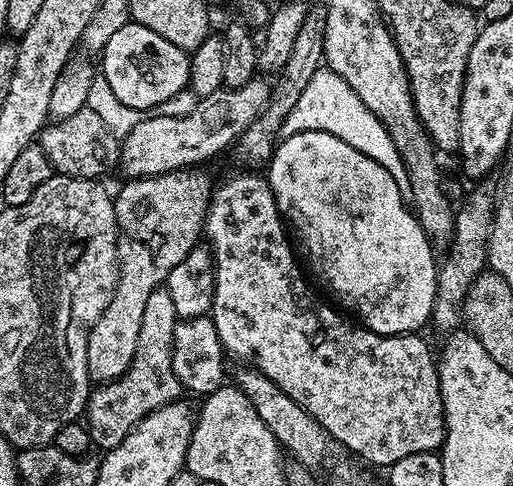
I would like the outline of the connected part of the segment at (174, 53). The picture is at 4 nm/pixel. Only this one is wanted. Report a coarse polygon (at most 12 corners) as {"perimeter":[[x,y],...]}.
{"perimeter":[[130,22],[100,56],[119,102],[154,110],[189,83],[190,53]]}

